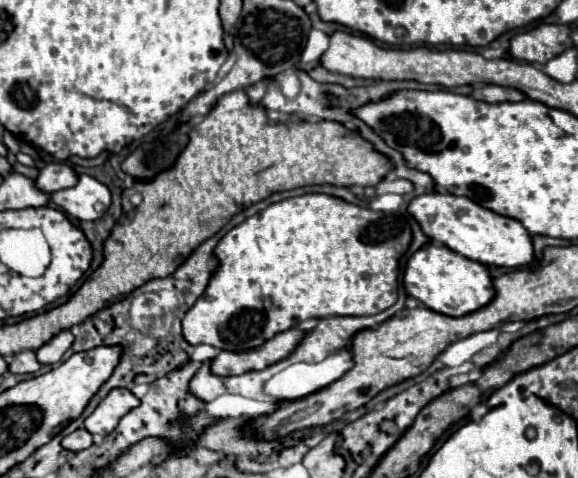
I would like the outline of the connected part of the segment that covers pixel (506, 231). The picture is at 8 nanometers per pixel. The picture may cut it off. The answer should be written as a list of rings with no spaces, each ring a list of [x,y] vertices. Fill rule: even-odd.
[[[439,192],[421,194],[411,200],[409,214],[413,214],[417,218],[423,232],[431,240],[443,242],[443,246],[447,246],[449,250],[453,250],[469,260],[475,260],[479,264],[521,268],[521,266],[529,266],[535,260],[531,236],[519,220],[495,214],[495,212],[475,204],[469,198],[453,196],[453,194],[439,194]]]

